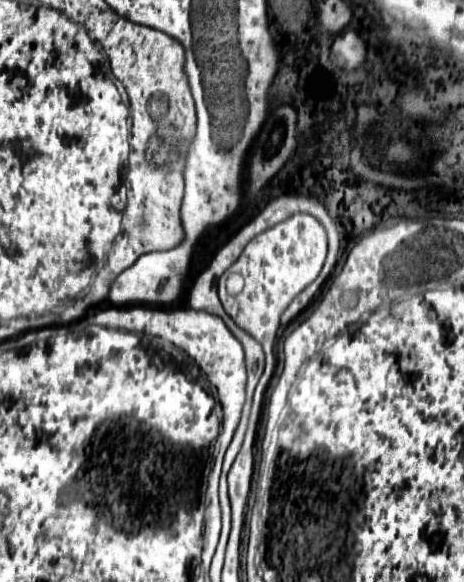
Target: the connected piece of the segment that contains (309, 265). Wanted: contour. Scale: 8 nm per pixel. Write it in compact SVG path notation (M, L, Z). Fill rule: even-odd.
M294 213L286 221L256 235L244 247L236 263L218 281L218 293L226 313L234 319L238 327L248 331L264 347L264 353L266 353L266 371L254 391L250 419L260 417L262 397L274 371L274 363L276 363L274 341L276 341L276 331L280 327L280 315L290 305L290 301L318 277L326 259L326 249L328 249L328 241L326 241L326 229L322 227L322 223L308 213ZM230 273L240 273L246 281L244 289L238 295L230 295L226 291L226 279Z

